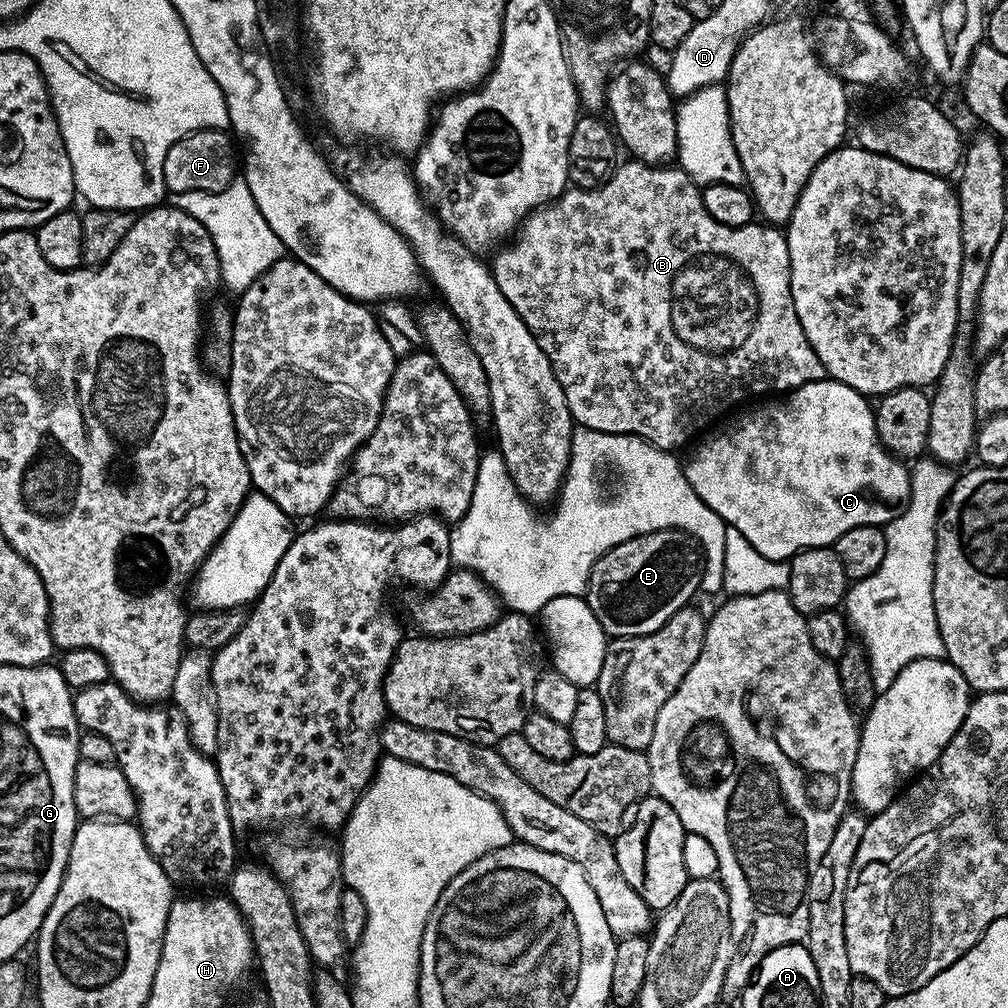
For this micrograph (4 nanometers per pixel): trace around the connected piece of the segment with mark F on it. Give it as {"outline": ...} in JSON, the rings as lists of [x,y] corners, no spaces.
{"outline":[[[205,128],[203,132],[191,132],[183,136],[166,154],[166,162],[162,166],[164,175],[164,187],[169,193],[179,194],[182,192],[220,192],[227,184],[231,184],[238,176],[238,148],[233,137],[227,131],[214,128]]]}

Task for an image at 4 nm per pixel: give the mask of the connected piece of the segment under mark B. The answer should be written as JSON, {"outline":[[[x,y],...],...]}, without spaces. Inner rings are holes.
{"outline":[[[633,159],[627,163],[621,163],[615,174],[600,188],[569,187],[557,200],[551,200],[548,204],[540,205],[535,212],[529,212],[510,242],[505,243],[490,260],[492,277],[498,282],[502,294],[506,294],[506,302],[514,306],[522,322],[526,322],[530,334],[534,334],[538,346],[542,346],[558,378],[558,386],[562,386],[562,394],[566,394],[566,406],[573,421],[581,428],[640,436],[649,440],[655,448],[677,450],[691,436],[699,437],[699,432],[707,424],[714,423],[723,412],[731,413],[737,406],[743,405],[747,396],[760,398],[768,393],[788,394],[793,388],[825,379],[822,362],[818,354],[814,354],[802,330],[802,322],[798,322],[798,314],[794,310],[787,235],[779,227],[764,222],[753,222],[741,228],[714,222],[714,218],[706,214],[706,206],[700,197],[701,189],[679,166],[657,166]],[[755,316],[752,329],[743,332],[739,324],[748,324]],[[704,320],[708,324],[721,320],[725,324],[724,336],[720,332],[704,333]]]}

